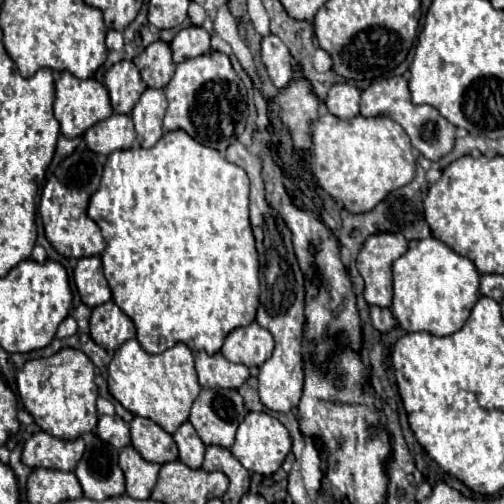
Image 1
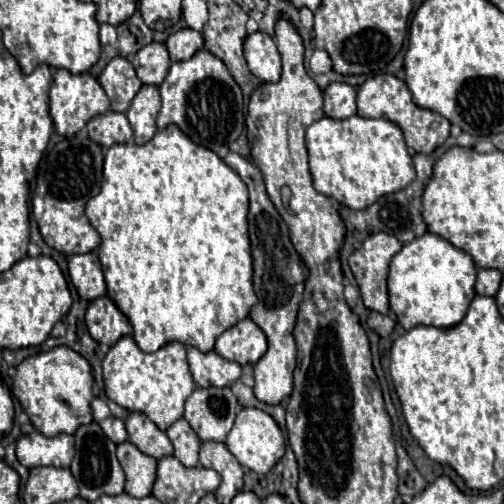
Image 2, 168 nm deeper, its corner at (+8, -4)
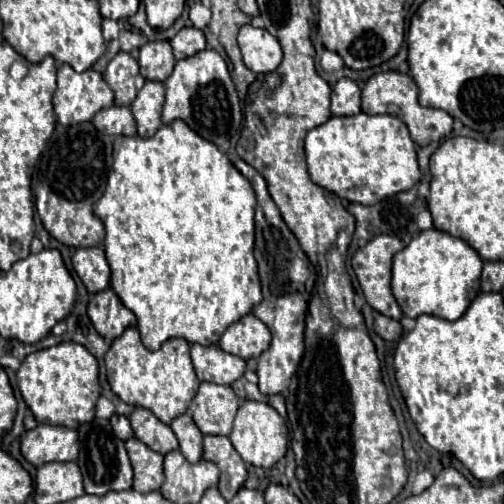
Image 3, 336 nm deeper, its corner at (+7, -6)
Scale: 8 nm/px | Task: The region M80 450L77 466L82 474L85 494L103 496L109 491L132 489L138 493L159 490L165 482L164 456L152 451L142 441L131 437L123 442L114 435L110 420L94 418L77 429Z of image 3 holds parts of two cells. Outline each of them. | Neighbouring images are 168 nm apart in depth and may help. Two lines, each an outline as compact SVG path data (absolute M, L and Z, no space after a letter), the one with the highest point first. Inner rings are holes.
M94 418L90 423L81 424L77 431L80 450L76 463L82 474L85 494L103 496L109 491L132 489L134 473L131 462L124 442L114 435L110 420Z
M134 436L124 444L134 473L133 490L138 493L159 490L165 482L164 456L152 451Z

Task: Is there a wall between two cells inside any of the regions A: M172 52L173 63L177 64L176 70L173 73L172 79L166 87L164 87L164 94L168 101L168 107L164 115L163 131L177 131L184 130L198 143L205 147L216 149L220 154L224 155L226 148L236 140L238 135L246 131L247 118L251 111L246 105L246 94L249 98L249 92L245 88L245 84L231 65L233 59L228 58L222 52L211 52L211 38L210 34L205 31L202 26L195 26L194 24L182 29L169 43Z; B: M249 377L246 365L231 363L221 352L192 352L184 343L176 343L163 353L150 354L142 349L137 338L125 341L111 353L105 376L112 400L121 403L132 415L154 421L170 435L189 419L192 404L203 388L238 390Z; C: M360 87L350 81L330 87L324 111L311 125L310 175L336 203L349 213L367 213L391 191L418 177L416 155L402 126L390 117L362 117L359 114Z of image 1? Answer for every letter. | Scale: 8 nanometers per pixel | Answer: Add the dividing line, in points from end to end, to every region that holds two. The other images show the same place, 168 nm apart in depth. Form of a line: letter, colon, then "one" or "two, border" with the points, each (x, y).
A: two, border (210, 52), (204, 52), (198, 56), (187, 58), (177, 64)
B: two, border (193, 352), (196, 376), (202, 388)
C: two, border (324, 110), (341, 119), (348, 119), (359, 114)

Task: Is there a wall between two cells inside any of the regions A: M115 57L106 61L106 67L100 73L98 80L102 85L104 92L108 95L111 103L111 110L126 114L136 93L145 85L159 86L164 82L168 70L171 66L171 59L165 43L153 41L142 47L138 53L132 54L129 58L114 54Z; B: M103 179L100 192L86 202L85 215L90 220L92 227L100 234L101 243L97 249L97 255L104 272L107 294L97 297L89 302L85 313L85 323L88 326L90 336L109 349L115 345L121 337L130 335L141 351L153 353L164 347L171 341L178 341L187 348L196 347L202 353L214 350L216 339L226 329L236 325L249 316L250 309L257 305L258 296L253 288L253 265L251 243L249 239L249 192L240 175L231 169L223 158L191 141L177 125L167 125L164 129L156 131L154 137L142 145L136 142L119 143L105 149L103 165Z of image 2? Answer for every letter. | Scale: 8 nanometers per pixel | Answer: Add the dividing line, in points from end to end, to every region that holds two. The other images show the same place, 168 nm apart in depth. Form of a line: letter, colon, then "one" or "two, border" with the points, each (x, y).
A: two, border (129, 58), (137, 78), (142, 83)
B: two, border (107, 293), (107, 296), (131, 324), (133, 335)

